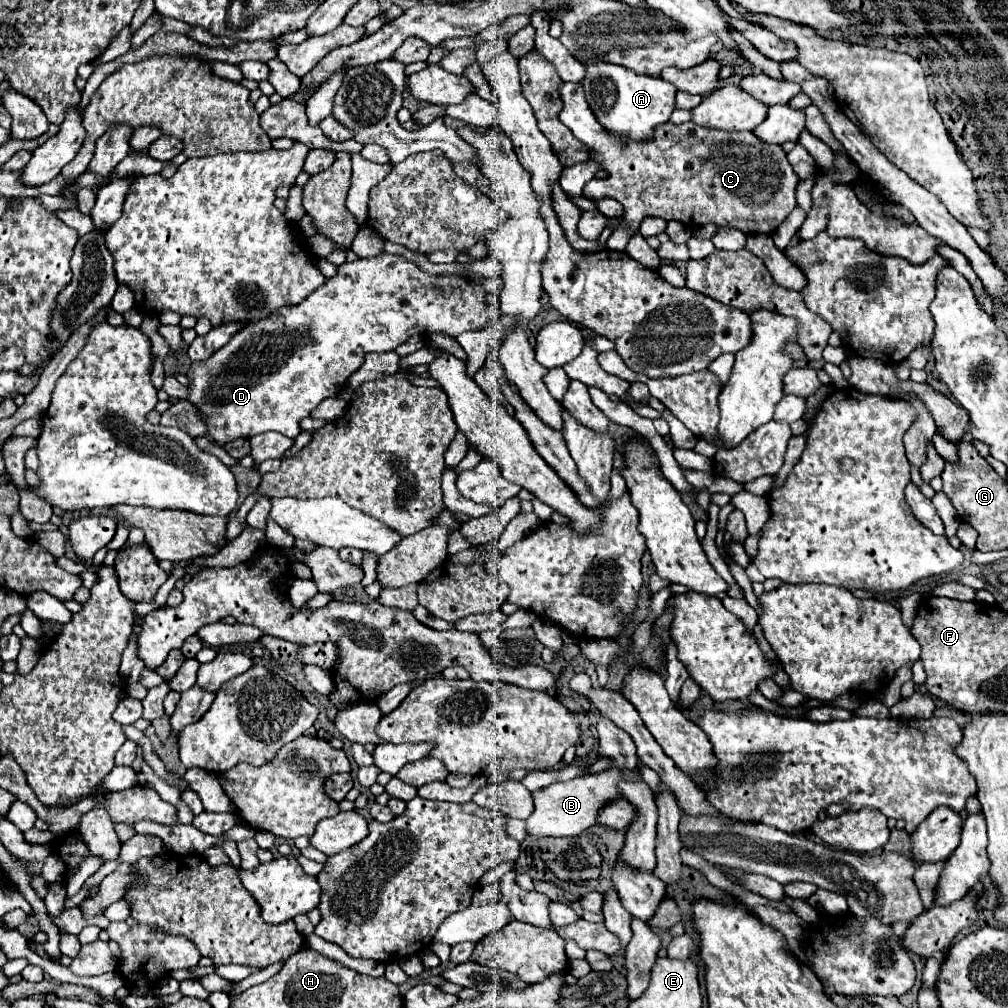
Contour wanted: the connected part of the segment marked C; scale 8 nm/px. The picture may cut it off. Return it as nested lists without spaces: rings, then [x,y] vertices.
[[[566,82],[560,86],[560,96],[564,108],[560,112],[560,120],[572,130],[572,134],[584,142],[592,152],[596,152],[594,160],[608,170],[608,178],[604,182],[588,182],[584,186],[584,196],[590,200],[614,198],[624,206],[622,224],[608,238],[610,250],[624,250],[628,238],[640,228],[640,222],[646,216],[658,216],[664,220],[676,220],[688,226],[704,226],[716,224],[720,228],[736,228],[744,234],[772,234],[786,216],[796,206],[796,186],[798,178],[786,160],[786,154],[780,146],[760,142],[752,132],[724,132],[714,128],[700,128],[694,122],[684,122],[674,126],[666,122],[658,126],[654,132],[654,140],[650,142],[622,142],[620,138],[612,138],[594,118],[588,102],[584,98],[584,88],[574,82]]]

